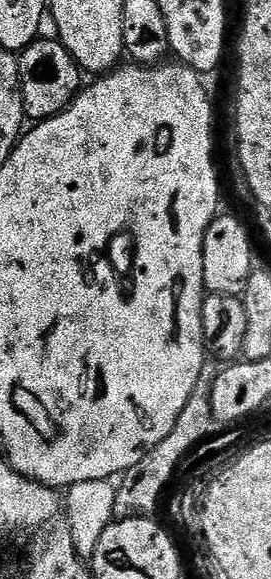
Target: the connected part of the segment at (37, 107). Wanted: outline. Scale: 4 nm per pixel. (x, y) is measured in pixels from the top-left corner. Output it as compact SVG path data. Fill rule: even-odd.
M38 39L21 50L17 58L19 79L21 80L21 98L26 118L30 122L46 121L59 115L77 97L83 88L83 71L75 59L56 39Z

